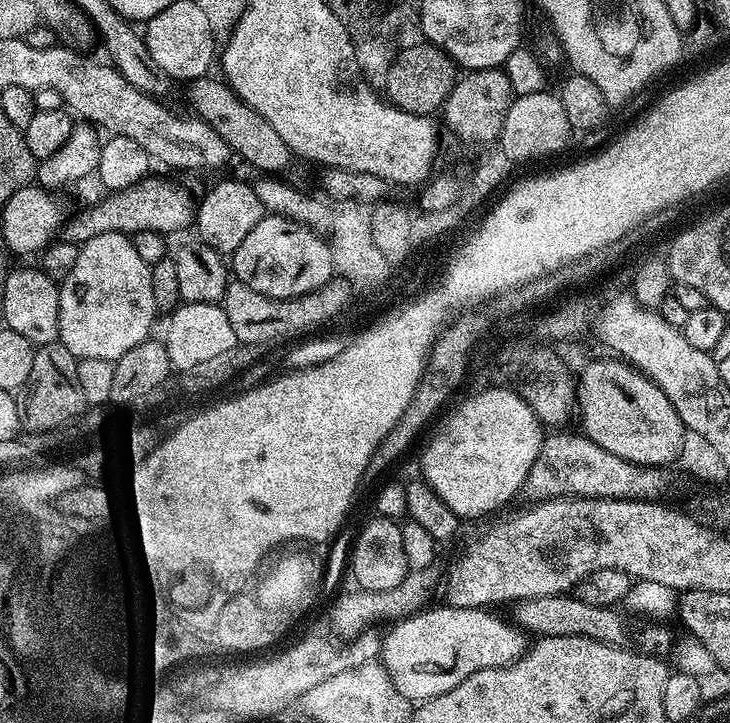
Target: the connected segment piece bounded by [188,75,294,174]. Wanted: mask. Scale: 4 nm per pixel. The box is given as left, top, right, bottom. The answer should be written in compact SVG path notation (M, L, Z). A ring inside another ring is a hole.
M211 75L203 76L200 80L191 81L188 96L192 99L195 115L209 124L212 129L228 143L229 148L237 157L241 156L252 168L257 168L260 174L284 174L284 171L294 161L294 153L282 142L278 130L258 114L258 110L250 110L246 102L242 102L232 88L223 79L212 80Z

